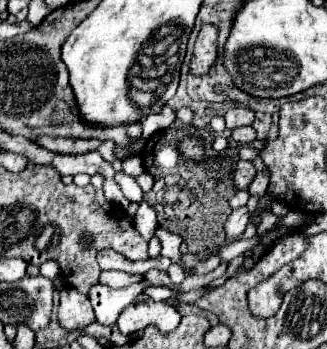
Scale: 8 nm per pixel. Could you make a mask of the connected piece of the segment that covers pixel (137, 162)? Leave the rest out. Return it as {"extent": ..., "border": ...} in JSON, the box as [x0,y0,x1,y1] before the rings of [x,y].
{"extent":[122,156,144,176],"border":[[[128,156],[128,158],[124,158],[122,160],[122,170],[126,172],[126,174],[130,174],[130,176],[138,176],[138,174],[142,174],[144,172],[144,166],[142,166],[142,160],[140,160],[140,156]]]}

